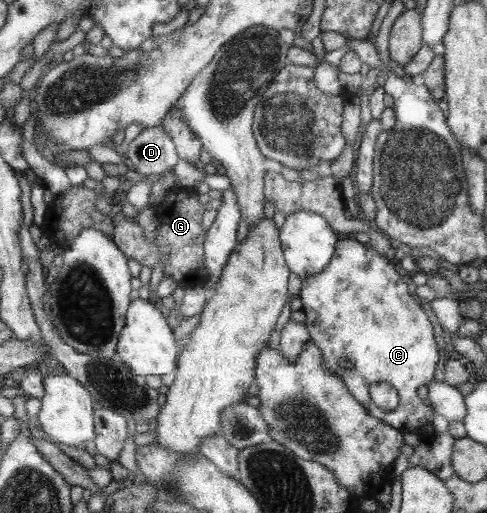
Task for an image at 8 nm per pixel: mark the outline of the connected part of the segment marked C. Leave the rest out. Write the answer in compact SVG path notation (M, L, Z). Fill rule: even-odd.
M339 240L334 246L333 258L320 273L300 279L298 298L302 304L300 310L305 314L302 323L316 347L323 354L326 369L341 377L349 392L360 401L368 412L377 420L384 422L391 428L403 432L417 432L421 422L431 421L432 409L425 406L417 397L415 390L433 378L435 366L439 362L437 346L431 336L431 322L425 312L411 300L407 286L395 272L395 268L377 252L367 250L363 244L355 240ZM349 362L350 367L339 365ZM386 382L395 388L399 403L393 410L381 410L371 402L368 388L370 384Z

